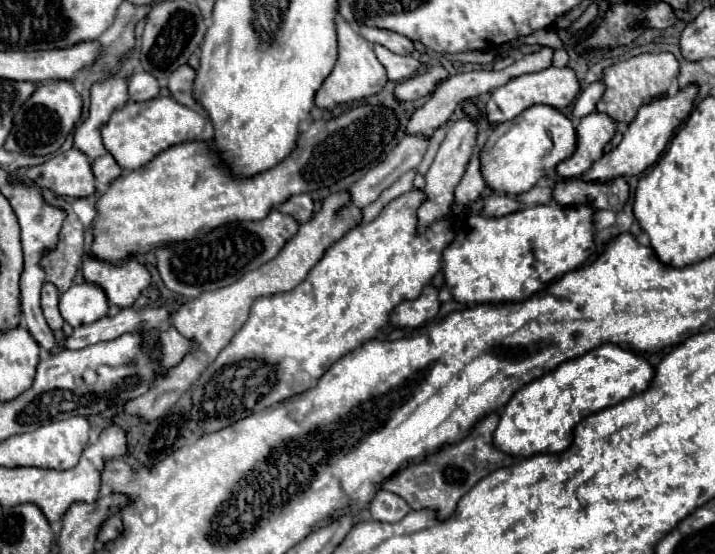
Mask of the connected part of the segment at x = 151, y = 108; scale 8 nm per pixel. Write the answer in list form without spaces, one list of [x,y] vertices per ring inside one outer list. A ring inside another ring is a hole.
[[[155,97],[145,103],[129,101],[123,109],[117,109],[109,123],[101,129],[103,143],[107,151],[115,157],[115,161],[123,169],[139,169],[145,163],[149,163],[155,155],[165,151],[171,145],[193,141],[203,133],[207,119],[199,115],[197,111],[177,103],[171,97]]]

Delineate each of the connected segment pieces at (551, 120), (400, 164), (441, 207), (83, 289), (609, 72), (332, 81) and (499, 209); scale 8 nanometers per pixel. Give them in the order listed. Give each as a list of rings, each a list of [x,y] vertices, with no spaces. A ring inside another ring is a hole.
[[[533,105],[517,115],[513,121],[501,123],[489,135],[481,149],[481,173],[489,187],[499,193],[525,193],[529,191],[547,169],[557,167],[569,159],[577,147],[577,133],[573,121],[555,107]]]
[[[405,135],[379,165],[375,165],[357,183],[349,187],[353,203],[361,209],[373,203],[383,189],[387,189],[403,173],[415,169],[421,163],[427,145],[429,139],[425,139],[423,135]]]
[[[469,117],[455,121],[455,123],[451,125],[451,129],[447,131],[445,141],[441,143],[441,147],[439,147],[439,151],[437,151],[437,155],[435,155],[435,161],[433,161],[431,169],[427,171],[427,175],[425,175],[427,185],[425,185],[423,191],[425,191],[425,195],[427,195],[427,201],[421,203],[421,207],[419,207],[419,211],[417,211],[419,229],[425,229],[429,223],[441,219],[443,215],[447,215],[447,213],[451,211],[449,207],[451,207],[451,203],[453,203],[453,191],[455,191],[457,183],[461,181],[461,175],[463,175],[465,169],[467,169],[467,163],[469,163],[469,157],[471,157],[473,149],[477,147],[477,143],[475,143],[475,141],[477,141],[477,135],[479,135],[479,125],[477,125],[473,119],[469,119]]]
[[[85,281],[69,287],[69,291],[61,295],[59,311],[71,327],[79,327],[103,319],[109,311],[109,299],[101,287]]]
[[[641,53],[623,63],[615,63],[603,73],[603,83],[607,85],[605,95],[597,103],[597,111],[609,115],[617,123],[631,123],[639,107],[665,97],[671,81],[679,75],[679,61],[671,53]]]
[[[345,21],[337,23],[337,37],[339,37],[339,59],[337,59],[331,75],[323,81],[321,89],[315,93],[315,105],[321,109],[333,109],[337,105],[361,101],[369,95],[379,93],[387,83],[385,67],[375,57],[373,47],[361,35],[357,35],[349,23],[345,23]]]
[[[491,195],[485,201],[485,205],[481,209],[481,215],[497,217],[497,213],[499,213],[499,217],[503,217],[503,215],[509,215],[509,213],[513,213],[517,209],[519,209],[519,203],[515,199],[507,197],[507,195]]]

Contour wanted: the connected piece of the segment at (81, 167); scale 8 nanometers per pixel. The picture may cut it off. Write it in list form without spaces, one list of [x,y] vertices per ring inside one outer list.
[[[75,147],[55,155],[43,165],[19,169],[11,175],[11,179],[35,183],[37,187],[49,187],[63,197],[89,197],[95,193],[91,159]]]

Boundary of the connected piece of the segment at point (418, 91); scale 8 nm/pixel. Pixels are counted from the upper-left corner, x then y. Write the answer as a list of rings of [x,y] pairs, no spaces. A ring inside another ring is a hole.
[[[443,65],[427,67],[423,75],[417,75],[417,77],[411,77],[411,79],[405,79],[403,83],[399,83],[395,89],[395,97],[399,101],[413,101],[413,99],[431,95],[433,89],[447,77],[449,77],[449,71]]]

